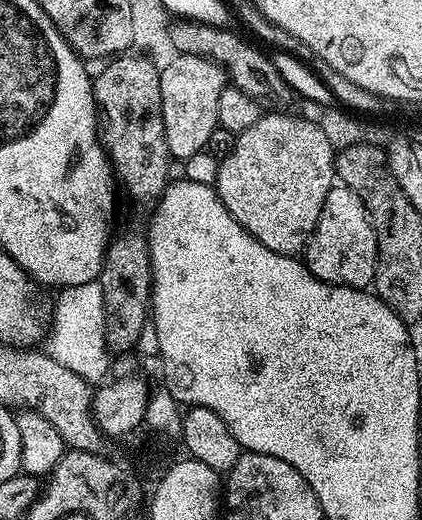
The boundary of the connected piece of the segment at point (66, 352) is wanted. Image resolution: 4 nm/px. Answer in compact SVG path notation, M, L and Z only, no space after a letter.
M99 280L70 285L61 288L59 293L60 298L55 298L54 301L46 352L62 367L74 371L74 375L78 375L82 380L89 383L103 382L107 378L104 376L108 373L110 350L104 338L106 335L106 311Z

